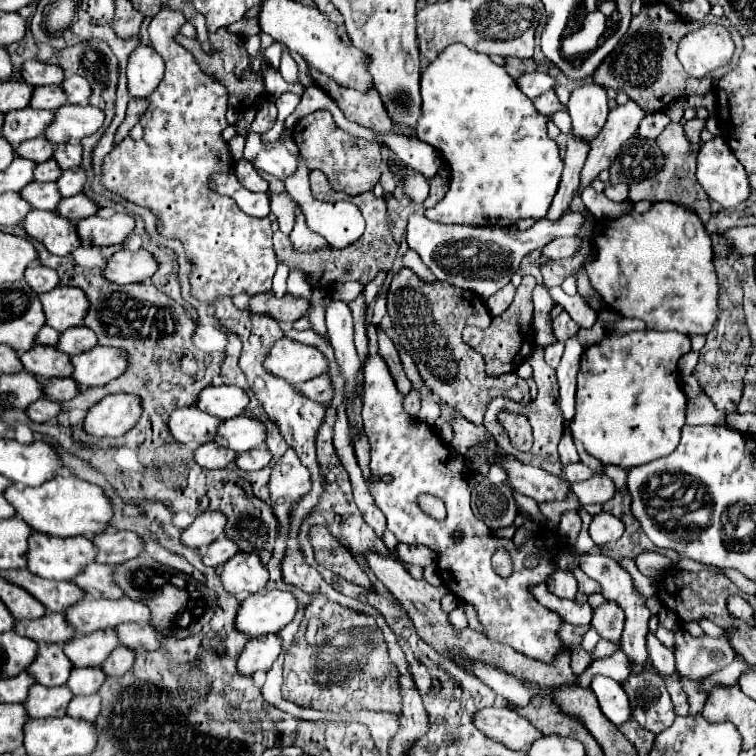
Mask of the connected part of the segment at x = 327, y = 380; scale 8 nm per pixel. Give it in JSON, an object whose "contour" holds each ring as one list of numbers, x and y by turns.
{"contour":[[327,373,325,375,319,375,319,377,311,379,311,381,305,381,299,389,309,399,319,401,319,403,325,403,325,405,333,399,333,385,331,385,331,377]]}

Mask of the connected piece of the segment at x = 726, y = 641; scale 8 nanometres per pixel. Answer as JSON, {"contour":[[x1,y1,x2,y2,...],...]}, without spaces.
{"contour":[[729,627,729,629,723,629,723,635,719,637,709,637,709,635,703,635,703,637,691,637,687,631,677,631,675,633,675,659,677,659,677,671,683,675,681,683,683,683,683,689,685,693,689,695,689,703,691,703,691,715,695,713,701,713,703,705,705,705,705,693,699,689,699,683,703,677,727,667,735,657,735,649,731,645,731,635,735,633,735,627]]}

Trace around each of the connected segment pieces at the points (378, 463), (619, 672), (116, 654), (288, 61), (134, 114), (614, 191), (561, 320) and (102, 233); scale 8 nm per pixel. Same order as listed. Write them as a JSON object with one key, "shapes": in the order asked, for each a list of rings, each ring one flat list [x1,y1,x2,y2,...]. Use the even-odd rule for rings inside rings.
{"shapes":[[[369,355,365,365,363,365,363,373,365,373,365,389,363,389,363,425,365,425,365,435,369,437,369,445,371,445,371,479,369,479,369,489,371,489,371,497,375,499,375,505,383,511,383,515,387,517,387,529,397,537,399,543,405,545,425,545,429,547,433,553,437,553,437,567,441,573,441,579,445,581,445,585,449,587,449,591,459,597,461,601,469,603,475,607,477,611,477,619,485,629,485,635,493,641,501,641,511,645,515,651,525,653,527,657,533,657,537,661,543,663,553,663,555,657,565,651,565,645,561,641,559,627,563,625,563,619,543,607,531,593,531,587,545,583,553,571,555,571,555,553,551,553,551,549,543,549,543,537,533,535,527,539,527,543,523,543,521,547,515,547,513,539,503,539,503,537,495,537,493,529,489,529,483,521,479,521,477,517,473,517,473,511,469,507,469,499,471,499,471,489,469,489,469,465,467,465,467,457,457,453,457,461,451,461,451,457,455,455,455,451,439,437,439,433,435,431,435,427,413,419,411,415,405,413,403,409,403,393,399,393,385,361,379,355],[383,475,391,475,393,481,385,483],[419,493,433,493,437,497,441,497,445,501,447,507,447,517,445,521,435,521,429,515,425,515,419,505,417,505,417,495],[455,533,461,533,461,541,455,541],[499,547,505,547,511,553,513,559,513,573,509,577,499,577,493,567,491,567,491,555,493,551],[527,557,541,557,539,565,533,569,525,567,525,559]],[[617,651,609,657,603,657,603,659,595,659,591,669,587,669,585,673,579,675,579,685,587,685,589,687,589,681,595,673,603,673,603,675,609,675,613,677,615,681,625,681,631,673,631,667,635,665,635,661,631,657,627,657,623,651]],[[119,647,107,657,107,661,103,663,103,671,111,677,119,677,133,667,133,661,135,661,135,651,127,647]],[[283,51,279,71,281,71,281,75,283,75,289,83,291,83,291,81,299,81,299,79,297,79,297,63,295,63,293,57,289,55,289,51]],[[131,99,129,101,127,117,125,117,125,121,121,123,121,127,115,133,115,143,121,143,127,137,127,133,133,129,133,125,139,123,141,115,145,113,145,109,147,109,147,99]],[[607,185,605,196,611,201,625,201,627,199,627,185]],[[563,311,561,315,557,315,553,319,553,331,559,341,567,341,569,337,573,337,579,331,579,325,569,317,567,311]],[[115,213,109,219,93,215,77,223,77,233,83,245,97,245,97,247,119,245,133,233,133,229,135,219,125,213]]]}

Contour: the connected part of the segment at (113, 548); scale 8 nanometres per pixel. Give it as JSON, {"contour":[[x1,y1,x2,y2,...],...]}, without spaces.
{"contour":[[113,531,113,533,101,533,95,535,93,543,99,549,99,555,95,561,119,565,123,561,135,559,145,551,145,541,141,535,133,531]]}

